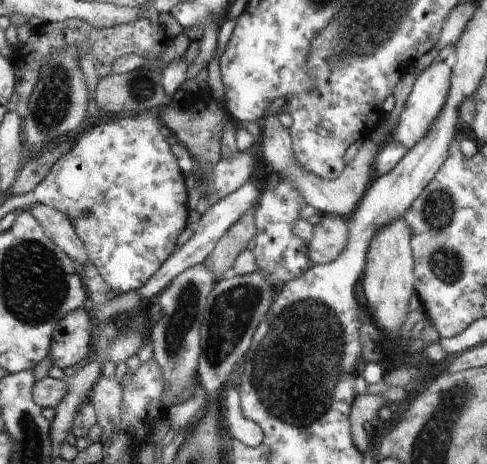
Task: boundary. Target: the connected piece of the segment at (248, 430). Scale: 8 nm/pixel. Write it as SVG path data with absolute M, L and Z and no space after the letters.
M232 388L223 397L225 402L225 422L227 423L229 440L236 440L249 447L257 447L262 444L262 429L247 419L241 409L241 400L237 388Z

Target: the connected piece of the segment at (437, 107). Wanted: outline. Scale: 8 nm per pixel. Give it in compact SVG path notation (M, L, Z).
M434 60L420 71L416 77L412 92L406 100L400 114L398 125L390 134L390 140L402 143L407 149L412 148L428 132L430 125L442 110L451 85L451 68L442 60Z

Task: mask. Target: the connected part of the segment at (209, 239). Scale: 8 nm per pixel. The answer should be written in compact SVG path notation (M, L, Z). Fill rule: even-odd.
M246 181L236 192L225 196L224 199L216 201L201 217L197 217L191 225L191 233L189 237L185 237L183 243L176 246L175 251L165 260L160 267L138 292L144 298L150 298L165 288L178 276L183 270L193 267L194 265L204 263L207 256L212 252L215 242L232 226L236 219L241 217L241 214L250 207L256 204L260 191L252 182Z

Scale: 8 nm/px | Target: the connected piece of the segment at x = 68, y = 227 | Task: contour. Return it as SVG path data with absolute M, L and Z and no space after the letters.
M42 203L31 205L29 210L45 229L47 237L53 240L68 256L79 263L90 262L83 240L76 234L73 221L65 213Z

